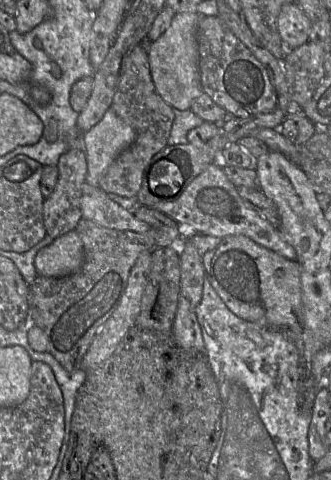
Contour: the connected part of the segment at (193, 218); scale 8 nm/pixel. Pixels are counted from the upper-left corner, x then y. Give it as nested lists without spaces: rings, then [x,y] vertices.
[[[218,162],[209,165],[176,200],[159,202],[151,208],[172,218],[187,232],[214,237],[244,235],[280,256],[296,261],[294,247],[282,238],[278,228],[244,202]]]

